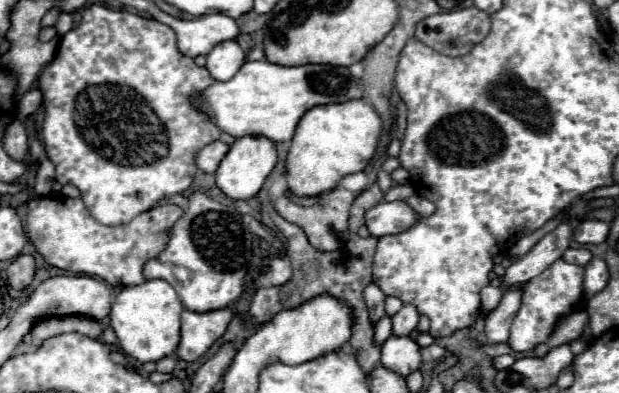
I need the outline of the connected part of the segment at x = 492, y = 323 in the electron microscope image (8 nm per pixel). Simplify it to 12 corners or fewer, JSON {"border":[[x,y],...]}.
{"border":[[508,288],[486,318],[490,344],[508,340],[522,288]]}

